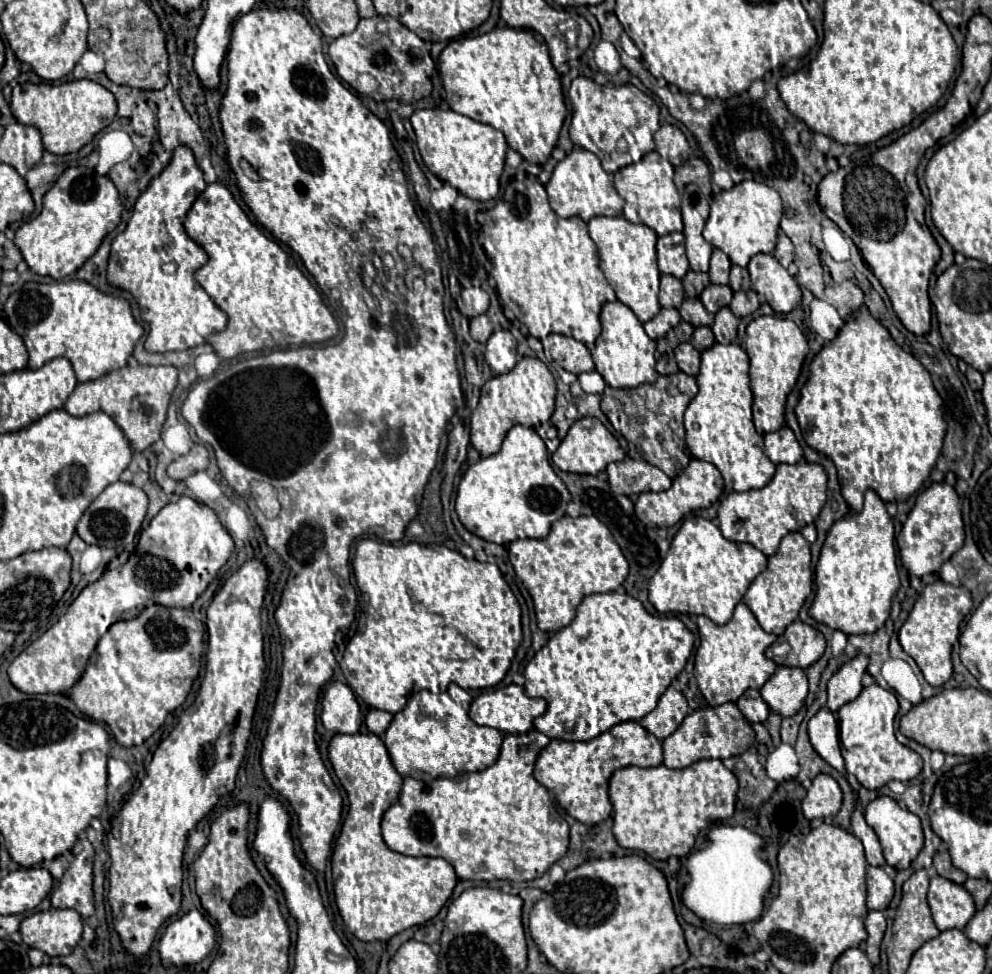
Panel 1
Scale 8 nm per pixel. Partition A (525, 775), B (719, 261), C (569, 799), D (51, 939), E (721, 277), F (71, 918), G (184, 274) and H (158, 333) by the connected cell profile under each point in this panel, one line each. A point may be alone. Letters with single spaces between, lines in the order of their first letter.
A
B E
C
D F
G H

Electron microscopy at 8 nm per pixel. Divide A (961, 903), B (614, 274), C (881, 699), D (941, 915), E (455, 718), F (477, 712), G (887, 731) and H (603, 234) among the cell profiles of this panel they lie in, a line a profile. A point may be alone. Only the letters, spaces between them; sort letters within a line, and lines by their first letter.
A D
B H
C G
E
F

